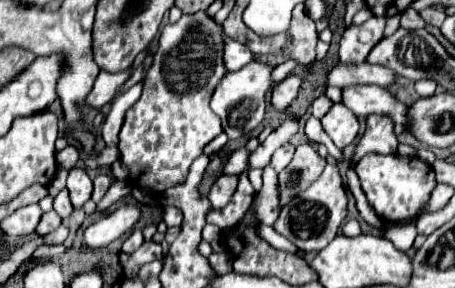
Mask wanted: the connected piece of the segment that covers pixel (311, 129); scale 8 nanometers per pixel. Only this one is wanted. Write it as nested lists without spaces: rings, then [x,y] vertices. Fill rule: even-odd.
[[[311,116],[305,124],[305,133],[311,141],[316,142],[317,144],[323,144],[327,148],[329,155],[339,161],[343,159],[342,150],[336,147],[329,138],[319,119]]]

